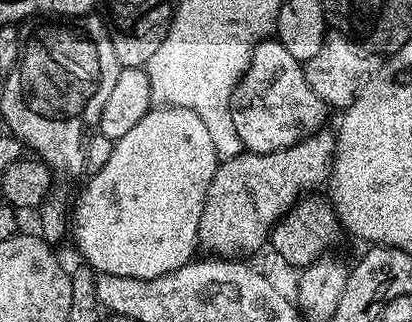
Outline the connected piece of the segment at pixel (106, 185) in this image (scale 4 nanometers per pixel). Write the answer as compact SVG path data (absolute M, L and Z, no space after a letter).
M166 105L152 106L151 111L145 113L145 117L141 117L141 121L137 121L137 125L133 125L133 129L129 129L129 133L125 133L125 137L115 140L115 148L109 161L105 161L105 165L101 165L101 169L97 169L97 173L86 180L88 183L84 185L75 207L73 203L73 239L75 235L75 243L79 246L80 253L83 254L82 262L92 271L101 275L133 277L134 279L156 279L162 275L172 275L186 263L192 262L199 241L201 209L203 202L207 200L213 173L219 167L220 162L220 157L215 152L213 145L213 137L209 137L209 129L205 129L205 121L201 121L201 117L197 117L197 113L193 113L193 109Z

